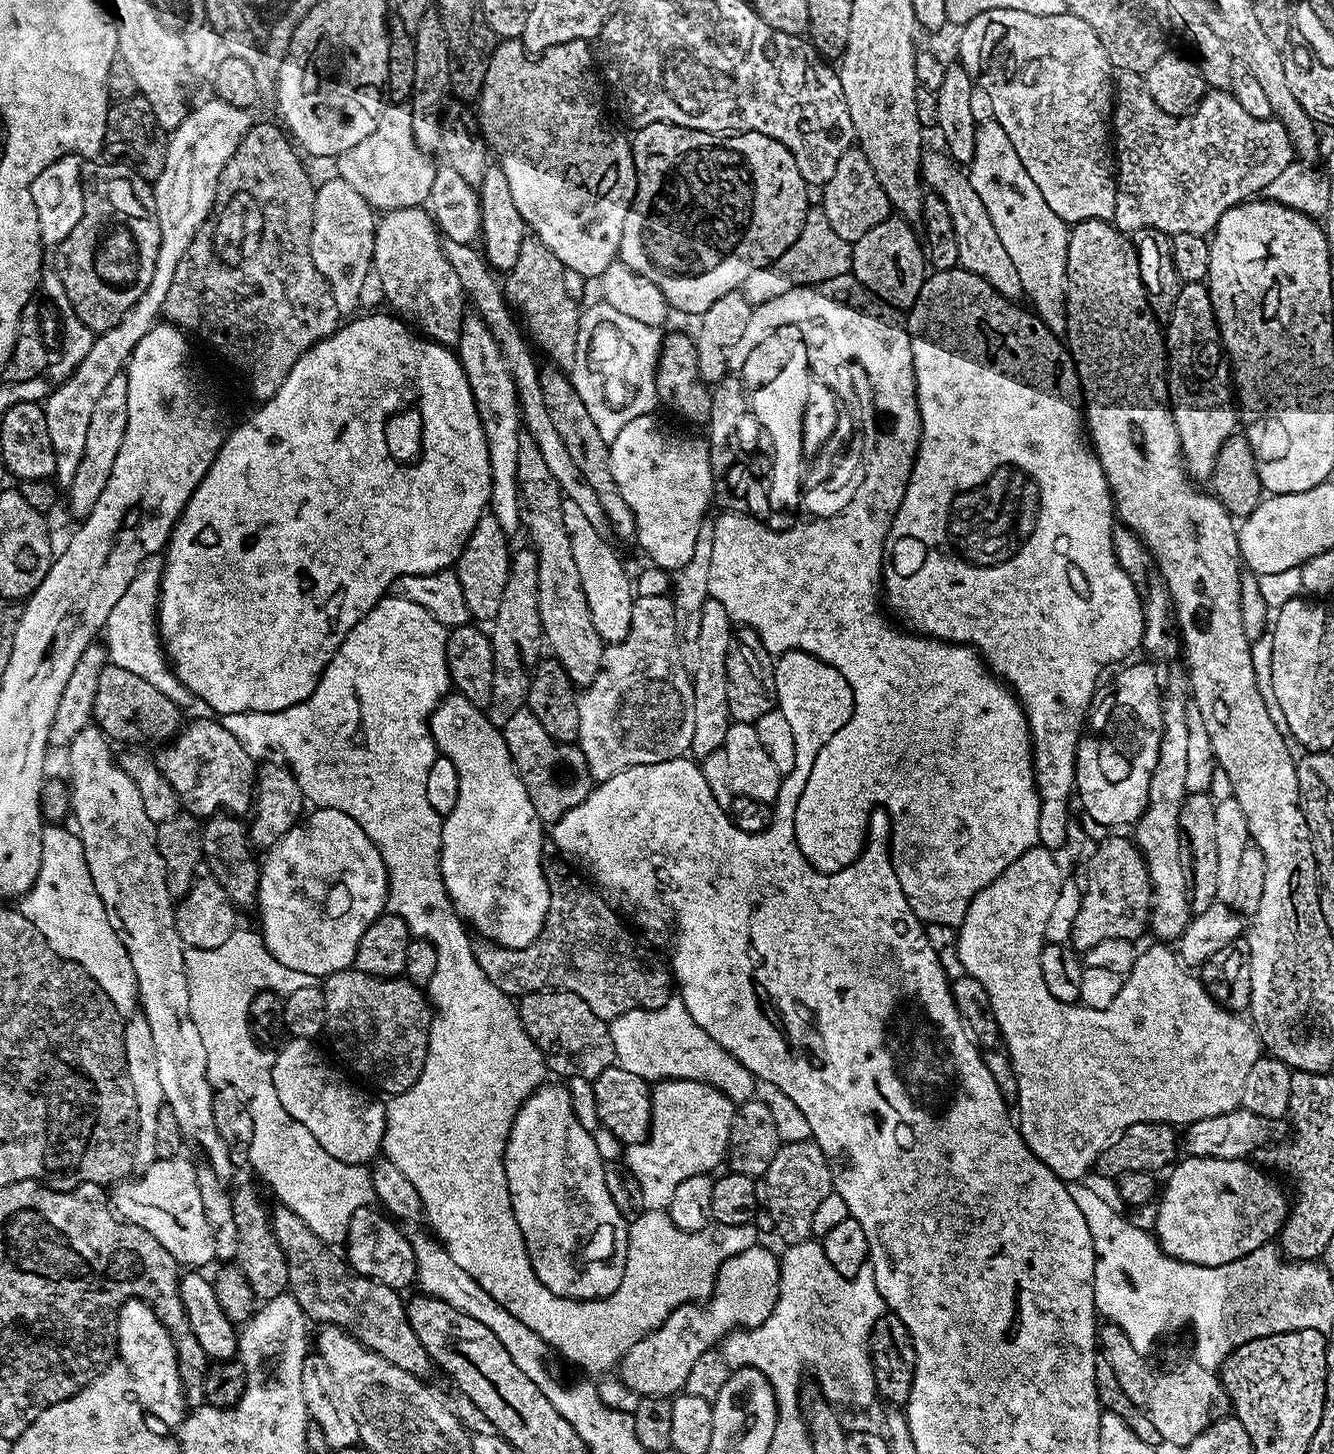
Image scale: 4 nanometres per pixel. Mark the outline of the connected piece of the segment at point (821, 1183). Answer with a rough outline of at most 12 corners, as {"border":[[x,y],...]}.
{"border":[[811,1139],[781,1143],[760,1169],[777,1239],[795,1239],[832,1186]]}

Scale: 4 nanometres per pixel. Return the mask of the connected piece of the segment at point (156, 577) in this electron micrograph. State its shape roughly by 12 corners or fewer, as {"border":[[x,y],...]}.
{"border":[[161,555],[139,564],[102,634],[109,663],[182,710],[196,699],[166,663]]}

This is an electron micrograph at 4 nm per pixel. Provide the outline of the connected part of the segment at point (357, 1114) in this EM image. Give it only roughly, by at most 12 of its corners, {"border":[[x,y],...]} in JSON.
{"border":[[311,1039],[275,1053],[274,1089],[326,1153],[367,1165],[386,1108]]}

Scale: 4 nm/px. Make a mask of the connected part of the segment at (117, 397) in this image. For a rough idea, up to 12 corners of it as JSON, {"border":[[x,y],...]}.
{"border":[[127,375],[110,378],[86,430],[68,508],[83,518],[106,490],[126,434]]}

